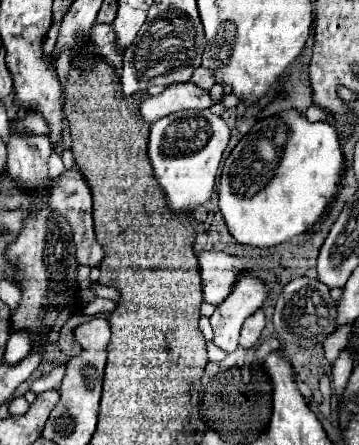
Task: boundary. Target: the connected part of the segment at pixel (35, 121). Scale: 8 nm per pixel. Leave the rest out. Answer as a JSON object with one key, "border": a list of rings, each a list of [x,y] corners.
{"border":[[[18,114],[18,128],[30,134],[48,134],[48,122],[42,114]]]}

